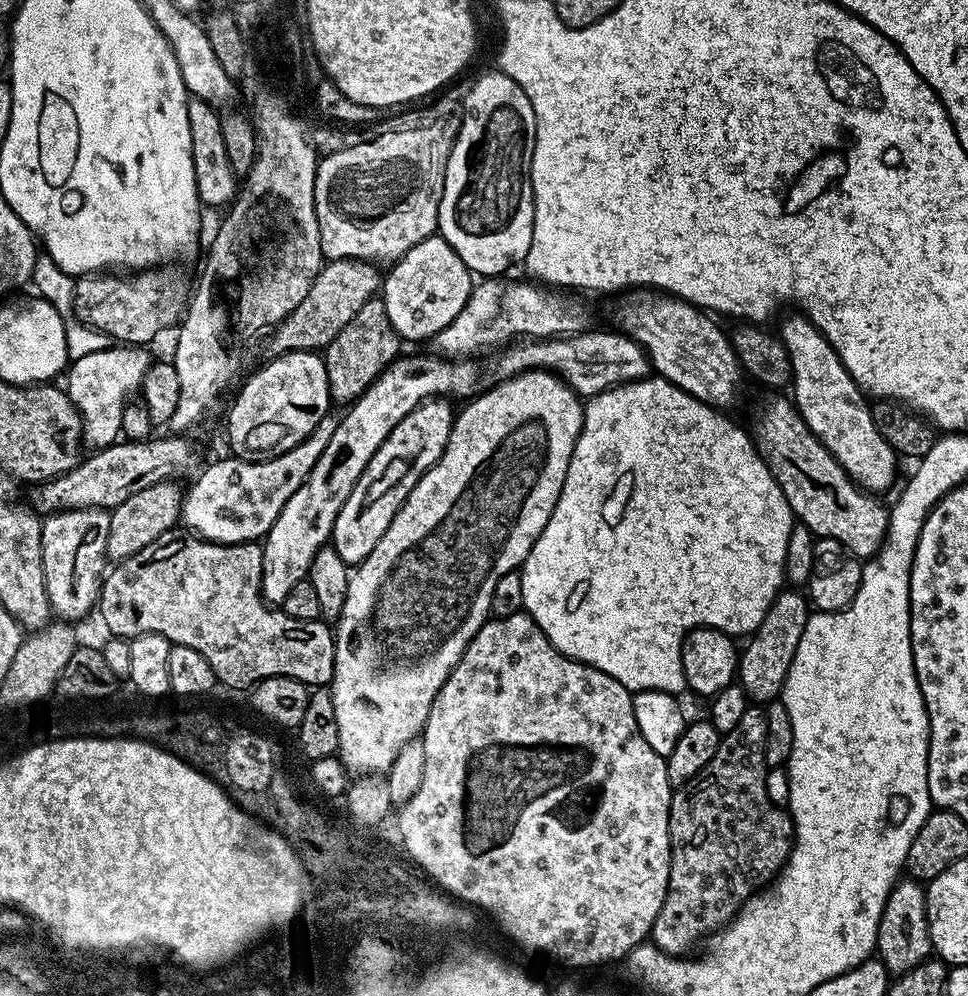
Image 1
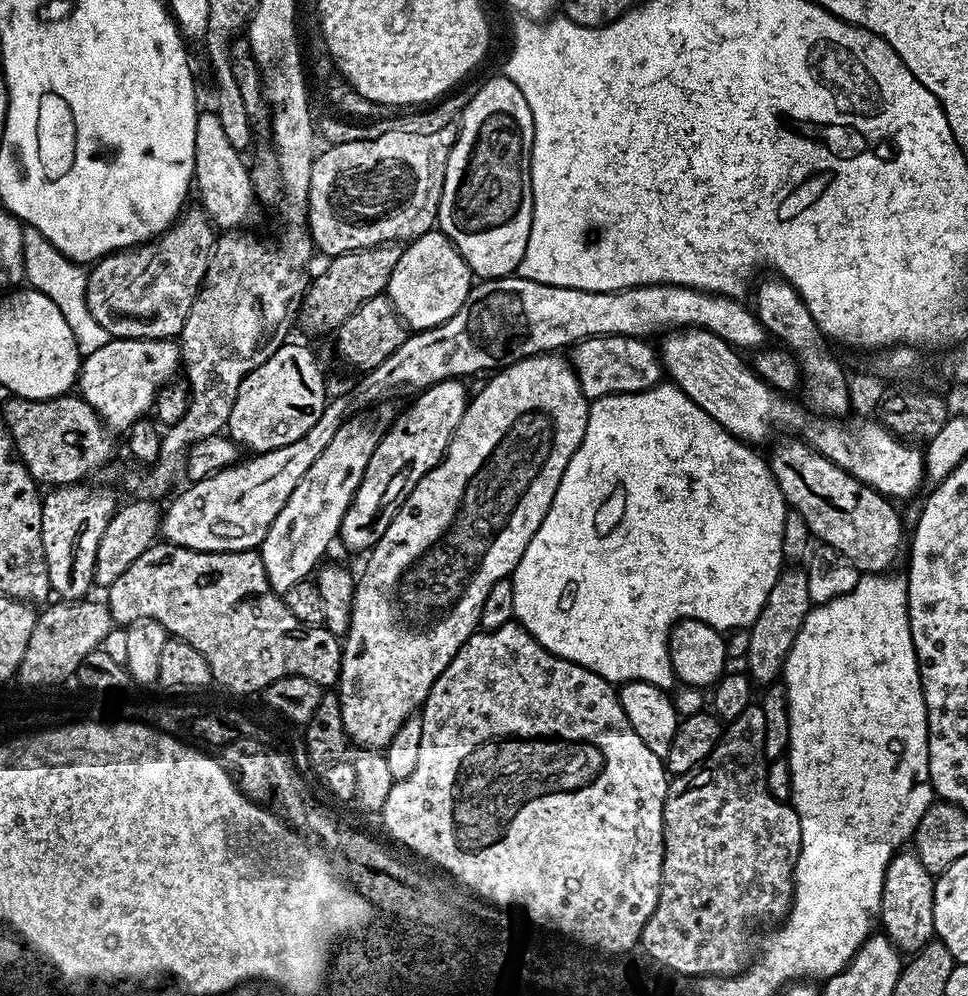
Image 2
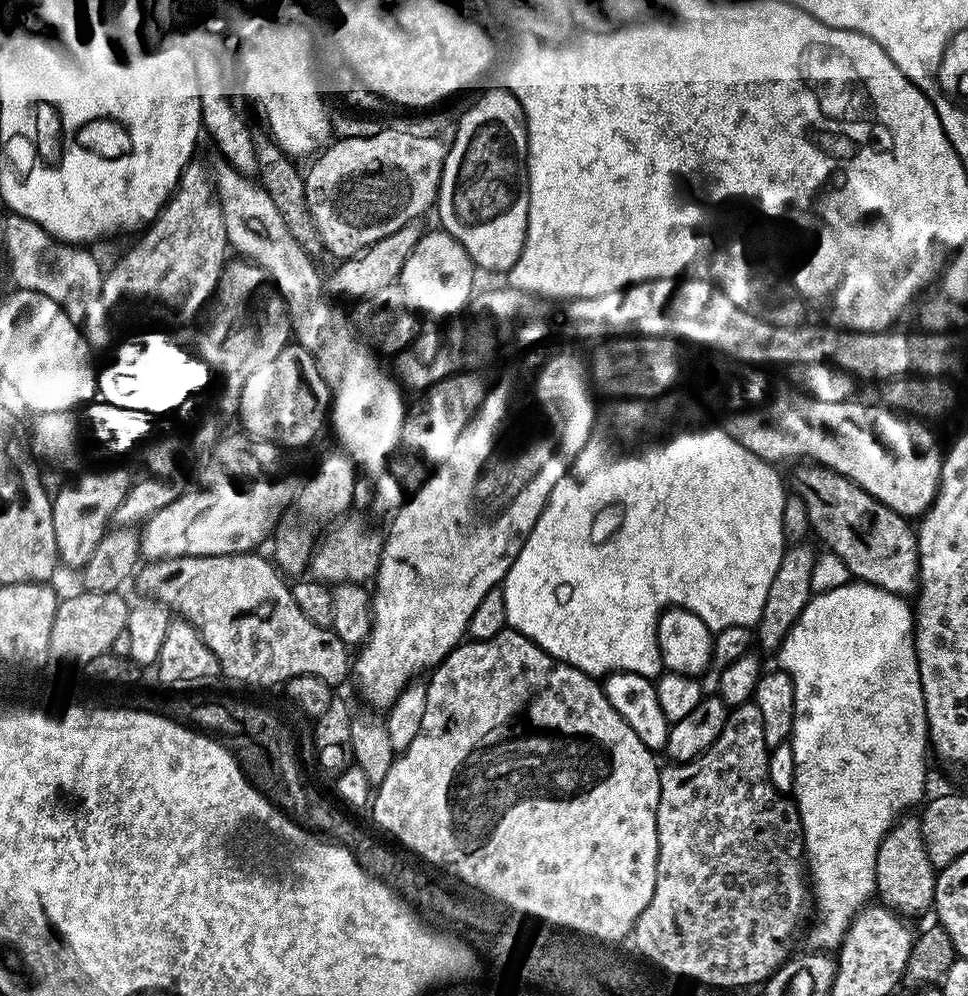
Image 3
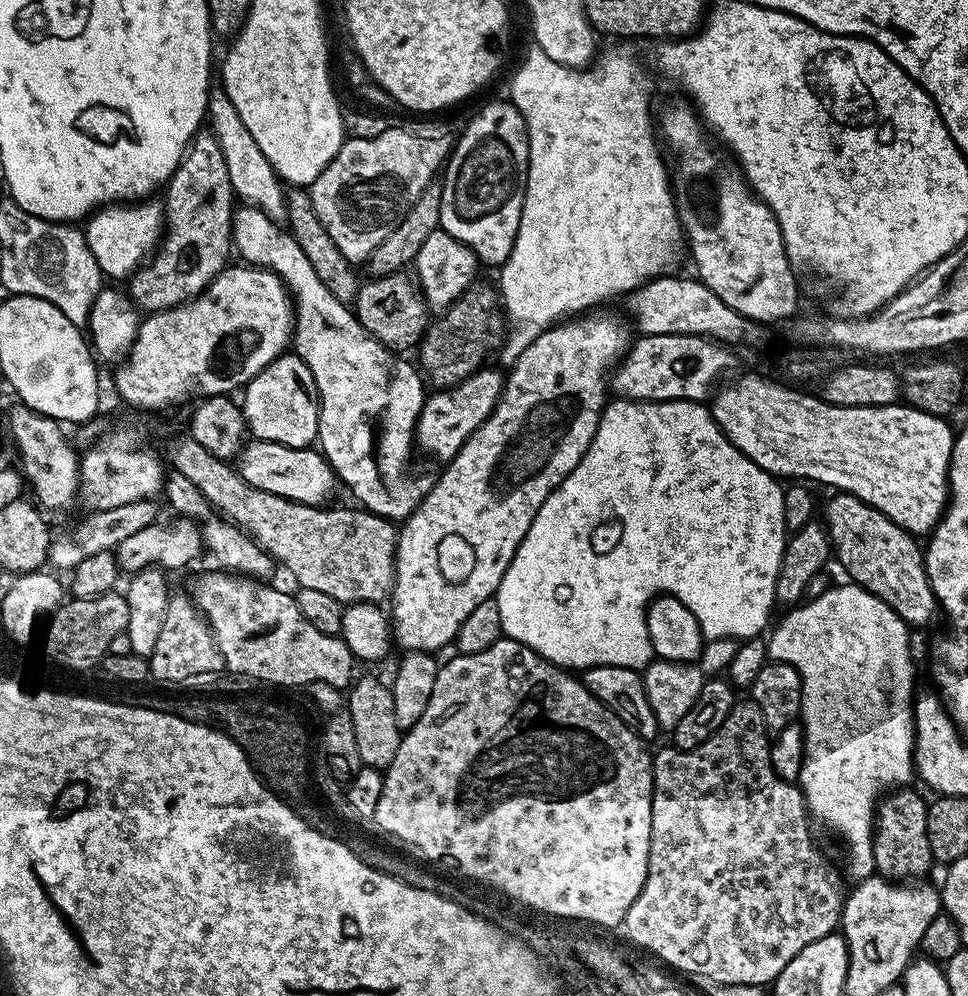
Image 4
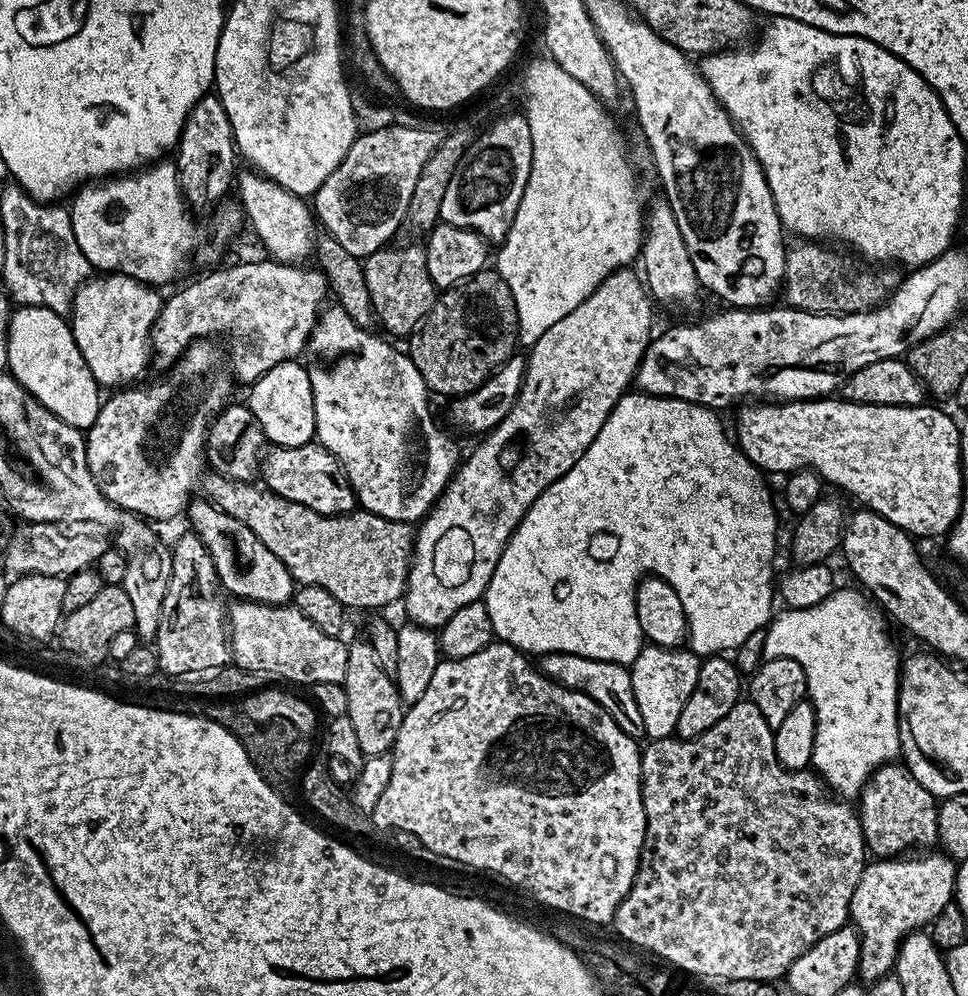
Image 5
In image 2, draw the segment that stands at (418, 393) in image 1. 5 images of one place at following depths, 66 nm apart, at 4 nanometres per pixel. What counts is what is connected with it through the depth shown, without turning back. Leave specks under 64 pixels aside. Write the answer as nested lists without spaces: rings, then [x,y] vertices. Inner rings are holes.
[[[595,336],[575,345],[571,349],[570,363],[589,401],[614,394],[644,392],[661,383],[662,357],[648,343],[639,336]],[[349,418],[340,427],[338,434],[334,434],[329,446],[315,459],[274,518],[265,540],[259,544],[262,566],[266,566],[266,576],[275,592],[282,594],[290,590],[290,586],[309,579],[321,567],[325,559],[323,556],[327,554],[332,540],[334,544],[340,535],[340,523],[352,505],[378,439],[378,432],[360,419]]]

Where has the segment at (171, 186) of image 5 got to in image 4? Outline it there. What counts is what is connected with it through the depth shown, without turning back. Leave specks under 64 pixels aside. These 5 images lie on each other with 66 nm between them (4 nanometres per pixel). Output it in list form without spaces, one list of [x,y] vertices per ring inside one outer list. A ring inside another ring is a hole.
[[[132,202],[127,206],[104,206],[87,217],[82,228],[84,238],[105,277],[113,276],[116,280],[122,279],[123,276],[124,279],[131,277],[132,273],[153,255],[154,249],[161,243],[162,233],[166,228],[166,212],[161,205],[159,208],[156,204],[148,203],[152,202]]]

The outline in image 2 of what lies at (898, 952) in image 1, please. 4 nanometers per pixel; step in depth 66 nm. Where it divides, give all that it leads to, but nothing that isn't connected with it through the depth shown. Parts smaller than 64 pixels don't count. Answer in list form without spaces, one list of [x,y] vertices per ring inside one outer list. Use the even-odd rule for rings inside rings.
[[[901,850],[886,866],[886,874],[882,882],[882,898],[880,899],[880,915],[878,924],[883,935],[901,954],[911,954],[922,950],[934,939],[934,886],[936,881],[930,870],[922,866],[915,851]]]

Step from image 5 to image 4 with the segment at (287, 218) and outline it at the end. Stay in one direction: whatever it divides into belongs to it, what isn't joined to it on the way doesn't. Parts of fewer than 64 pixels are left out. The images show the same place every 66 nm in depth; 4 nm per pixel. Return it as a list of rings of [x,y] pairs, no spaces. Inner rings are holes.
[[[216,90],[209,95],[207,117],[212,118],[210,130],[215,133],[222,146],[222,154],[226,158],[226,170],[230,170],[230,182],[233,193],[240,196],[245,205],[260,208],[266,215],[277,222],[286,216],[286,188],[279,176],[270,166],[266,154],[258,150],[258,142],[250,138],[250,130],[242,122],[238,110],[234,110],[234,102],[223,90]]]

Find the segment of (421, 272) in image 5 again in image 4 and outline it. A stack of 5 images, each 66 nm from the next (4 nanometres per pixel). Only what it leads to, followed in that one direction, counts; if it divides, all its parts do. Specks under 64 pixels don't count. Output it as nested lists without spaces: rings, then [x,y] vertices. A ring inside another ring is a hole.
[[[404,270],[365,279],[356,295],[354,311],[363,328],[397,354],[407,353],[407,348],[415,349],[424,339],[430,323],[430,305],[417,281]]]

